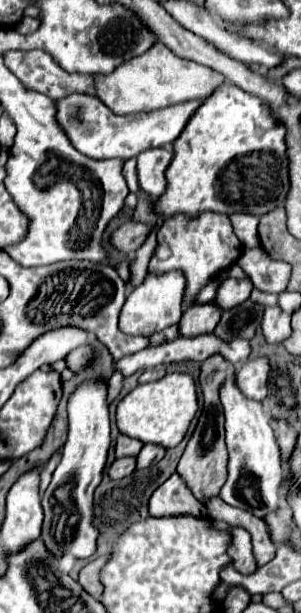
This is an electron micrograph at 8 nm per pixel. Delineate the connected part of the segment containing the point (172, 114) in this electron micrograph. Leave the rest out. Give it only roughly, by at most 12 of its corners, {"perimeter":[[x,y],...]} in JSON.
{"perimeter":[[72,93],[56,119],[90,159],[174,143],[204,99],[114,115]]}

